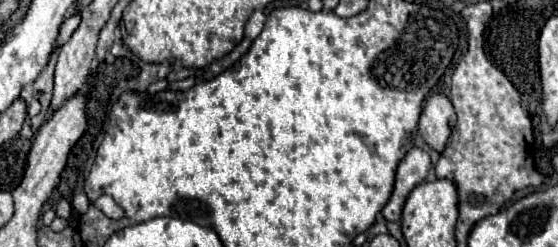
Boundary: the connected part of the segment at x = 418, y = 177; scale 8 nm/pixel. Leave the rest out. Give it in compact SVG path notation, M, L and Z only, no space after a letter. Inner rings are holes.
M413 146L405 158L399 162L397 172L395 172L395 186L393 186L393 194L389 198L389 202L383 208L383 216L391 222L401 218L401 210L403 210L403 202L407 198L407 194L425 180L427 172L431 168L431 158L429 154L419 148Z

